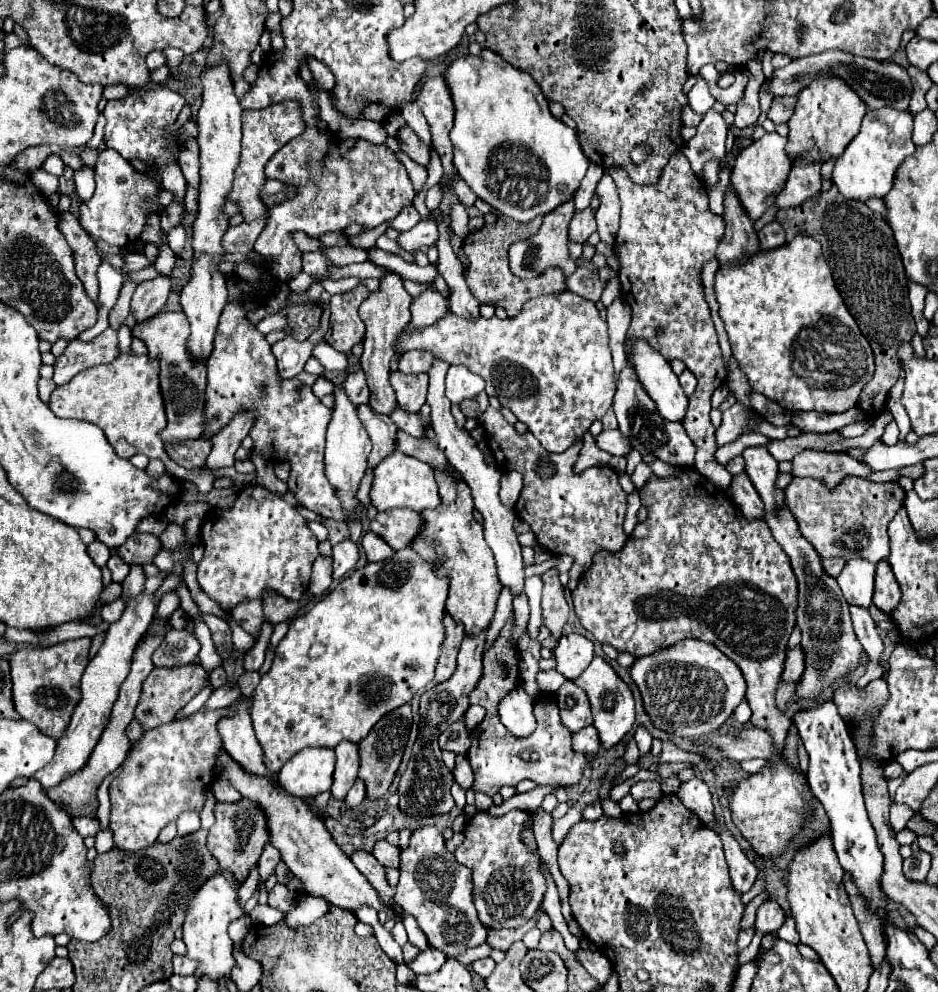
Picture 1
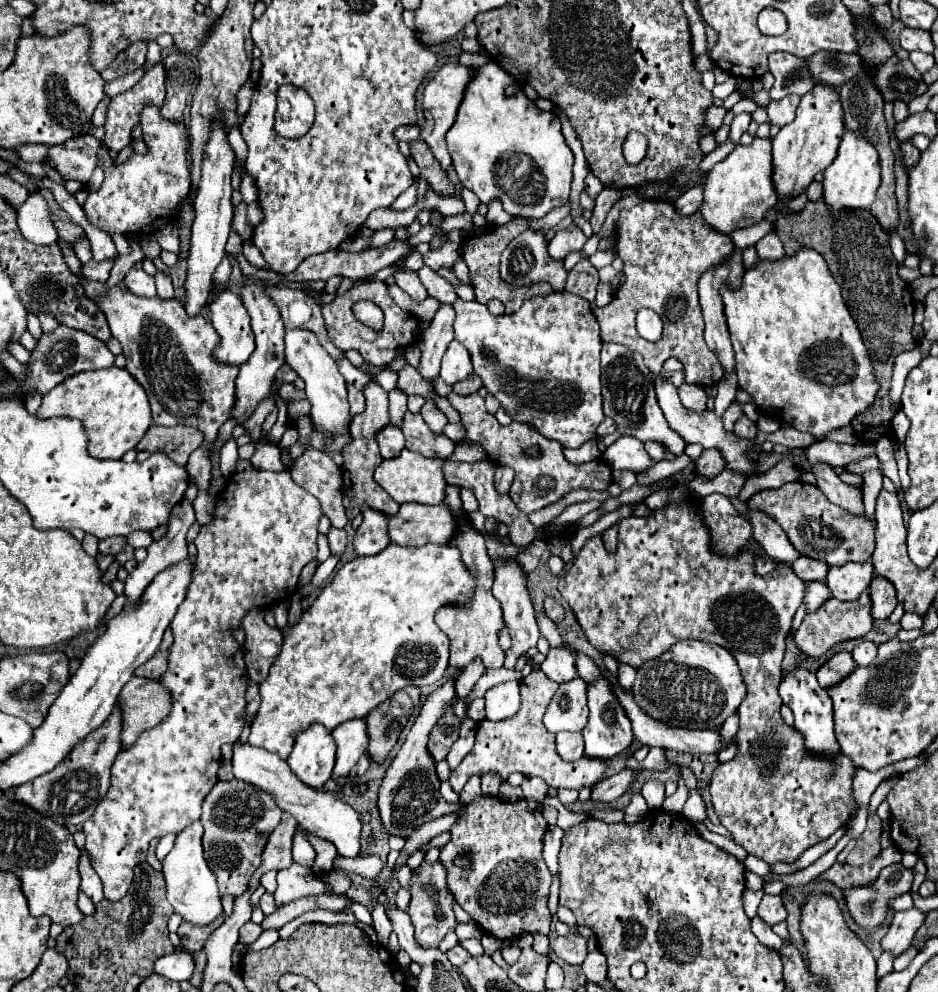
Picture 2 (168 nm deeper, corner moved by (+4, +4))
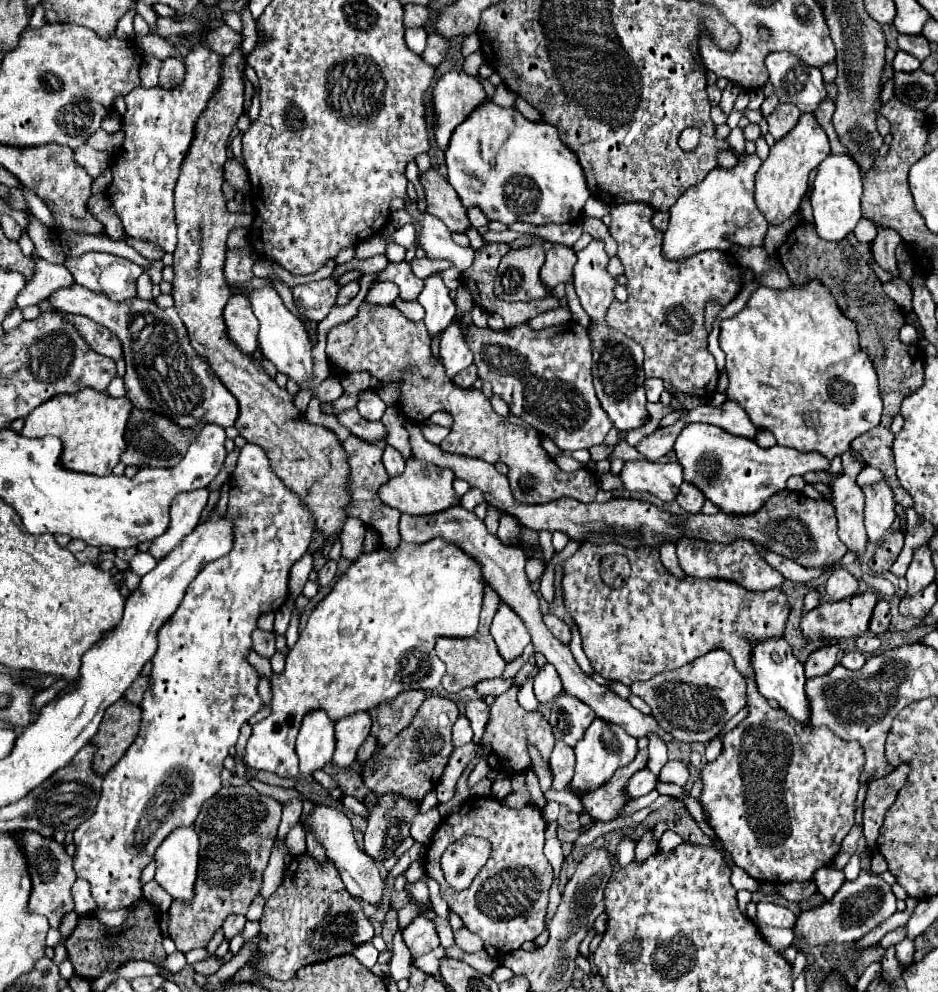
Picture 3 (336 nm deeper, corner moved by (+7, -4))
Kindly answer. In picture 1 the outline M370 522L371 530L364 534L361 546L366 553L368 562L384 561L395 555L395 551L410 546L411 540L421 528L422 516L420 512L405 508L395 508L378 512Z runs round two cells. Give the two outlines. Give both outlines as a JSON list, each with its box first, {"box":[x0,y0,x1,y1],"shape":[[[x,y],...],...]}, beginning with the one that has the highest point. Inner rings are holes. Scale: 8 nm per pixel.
[{"box":[370,508,421,551],"shape":[[[395,508],[378,512],[370,522],[375,535],[384,539],[392,549],[399,551],[410,546],[411,540],[421,528],[420,512]]]},{"box":[361,530,395,562],"shape":[[[372,530],[364,534],[361,539],[361,546],[366,553],[368,562],[384,561],[395,555],[395,550],[384,542],[384,539],[375,535]]]}]

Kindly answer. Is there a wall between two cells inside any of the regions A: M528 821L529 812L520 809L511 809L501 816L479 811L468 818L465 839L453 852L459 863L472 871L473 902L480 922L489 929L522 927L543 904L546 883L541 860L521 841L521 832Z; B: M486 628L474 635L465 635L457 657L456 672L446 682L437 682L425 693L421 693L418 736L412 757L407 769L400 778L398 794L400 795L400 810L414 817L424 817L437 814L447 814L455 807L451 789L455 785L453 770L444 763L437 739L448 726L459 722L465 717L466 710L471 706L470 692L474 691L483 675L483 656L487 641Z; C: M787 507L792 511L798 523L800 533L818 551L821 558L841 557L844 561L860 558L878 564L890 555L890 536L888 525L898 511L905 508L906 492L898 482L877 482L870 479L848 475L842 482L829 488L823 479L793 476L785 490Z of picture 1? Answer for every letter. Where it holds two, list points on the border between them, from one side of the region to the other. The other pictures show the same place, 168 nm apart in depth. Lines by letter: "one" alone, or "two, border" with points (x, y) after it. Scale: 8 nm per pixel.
A: one
B: one
C: one

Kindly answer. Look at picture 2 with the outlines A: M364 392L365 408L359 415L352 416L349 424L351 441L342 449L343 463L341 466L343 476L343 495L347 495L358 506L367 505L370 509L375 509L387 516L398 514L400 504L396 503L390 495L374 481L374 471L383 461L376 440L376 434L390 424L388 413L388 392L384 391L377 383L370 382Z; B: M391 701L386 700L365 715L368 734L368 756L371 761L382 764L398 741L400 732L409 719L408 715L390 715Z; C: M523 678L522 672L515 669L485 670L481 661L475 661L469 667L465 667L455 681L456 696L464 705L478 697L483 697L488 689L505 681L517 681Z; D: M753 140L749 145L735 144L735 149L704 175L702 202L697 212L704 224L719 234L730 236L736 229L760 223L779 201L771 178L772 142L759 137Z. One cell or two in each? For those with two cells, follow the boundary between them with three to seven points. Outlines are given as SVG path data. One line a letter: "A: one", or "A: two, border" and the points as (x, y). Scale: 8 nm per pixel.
A: one
B: one
C: two, border (485, 670), (469, 692), (469, 702)
D: one

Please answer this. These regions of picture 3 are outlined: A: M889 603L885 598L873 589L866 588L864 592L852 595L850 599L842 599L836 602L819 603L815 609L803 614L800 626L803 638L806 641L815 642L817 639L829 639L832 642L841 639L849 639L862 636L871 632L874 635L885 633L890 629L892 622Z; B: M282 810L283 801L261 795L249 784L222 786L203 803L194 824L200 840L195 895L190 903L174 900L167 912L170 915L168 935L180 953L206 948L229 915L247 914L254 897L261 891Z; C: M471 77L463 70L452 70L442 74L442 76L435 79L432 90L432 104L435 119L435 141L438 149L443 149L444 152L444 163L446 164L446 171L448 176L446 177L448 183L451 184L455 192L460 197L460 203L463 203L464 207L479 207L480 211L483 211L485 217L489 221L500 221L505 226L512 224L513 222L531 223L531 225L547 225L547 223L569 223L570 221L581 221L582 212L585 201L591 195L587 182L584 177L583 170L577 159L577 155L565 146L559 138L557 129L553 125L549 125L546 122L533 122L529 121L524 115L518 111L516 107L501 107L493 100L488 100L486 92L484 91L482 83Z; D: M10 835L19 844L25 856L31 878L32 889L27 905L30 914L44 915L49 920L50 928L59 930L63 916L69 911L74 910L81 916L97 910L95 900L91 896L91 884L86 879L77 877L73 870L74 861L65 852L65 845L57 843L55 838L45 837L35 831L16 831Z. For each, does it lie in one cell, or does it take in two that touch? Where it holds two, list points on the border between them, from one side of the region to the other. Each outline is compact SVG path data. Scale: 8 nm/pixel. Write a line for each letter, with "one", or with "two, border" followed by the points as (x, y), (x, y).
A: two, border (881, 597), (874, 605), (868, 622), (870, 631)
B: one
C: two, border (487, 100), (485, 99), (481, 102), (452, 131), (446, 150)
D: two, border (78, 878), (71, 885), (74, 909)

